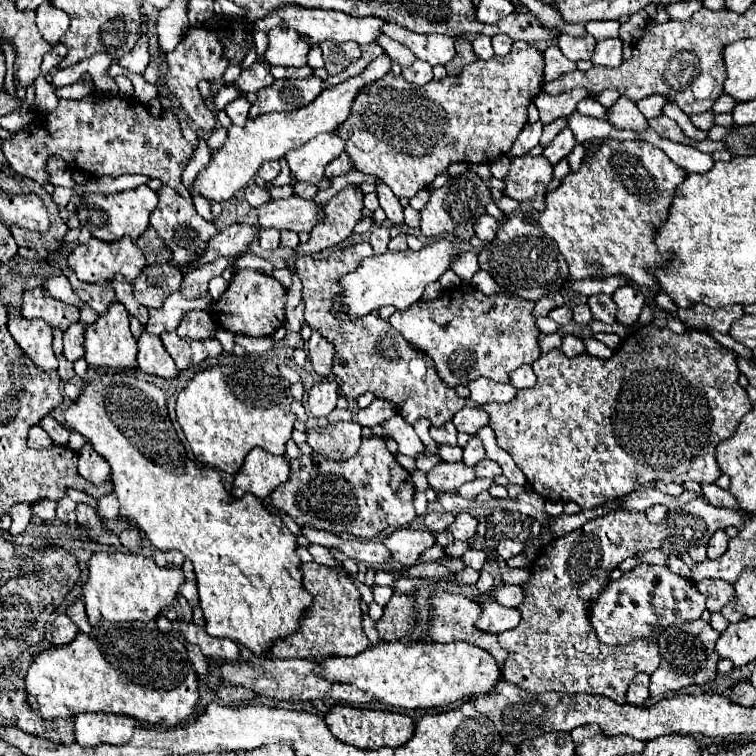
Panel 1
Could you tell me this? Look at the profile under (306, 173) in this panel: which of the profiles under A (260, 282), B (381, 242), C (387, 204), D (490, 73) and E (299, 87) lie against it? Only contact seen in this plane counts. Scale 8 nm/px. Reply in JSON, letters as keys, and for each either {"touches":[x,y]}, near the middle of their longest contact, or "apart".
{"A":"apart","B":"apart","C":"apart","D":{"touches":[341,138]},"E":"apart"}

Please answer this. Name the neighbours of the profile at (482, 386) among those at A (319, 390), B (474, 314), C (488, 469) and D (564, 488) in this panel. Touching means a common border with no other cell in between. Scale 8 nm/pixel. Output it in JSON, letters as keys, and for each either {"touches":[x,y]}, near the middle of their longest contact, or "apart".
{"A":"apart","B":{"touches":[488,378]},"C":"apart","D":{"touches":[500,403]}}

